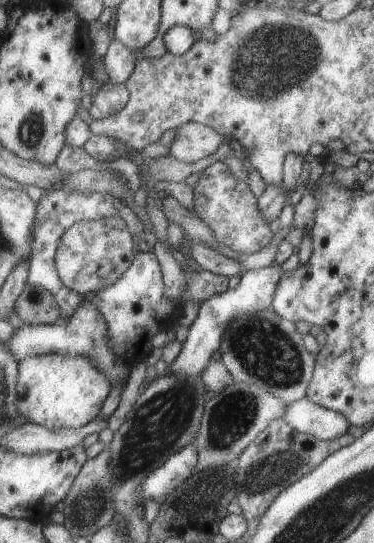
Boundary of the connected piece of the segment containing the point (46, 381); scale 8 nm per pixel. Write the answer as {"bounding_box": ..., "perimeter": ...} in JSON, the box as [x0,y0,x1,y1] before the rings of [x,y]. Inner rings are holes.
{"bounding_box":[19,355,114,430],"perimeter":[[[36,355],[24,359],[19,367],[19,412],[30,423],[54,430],[82,428],[100,417],[114,387],[109,376],[90,357],[84,355]]]}

